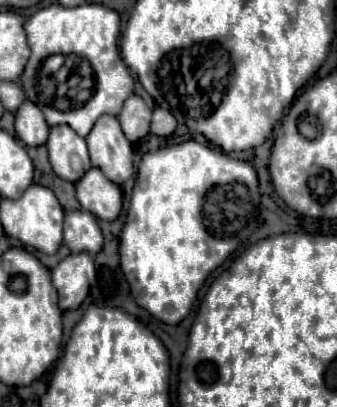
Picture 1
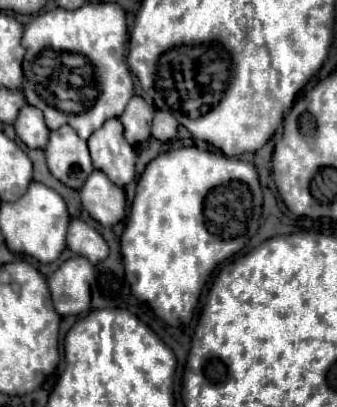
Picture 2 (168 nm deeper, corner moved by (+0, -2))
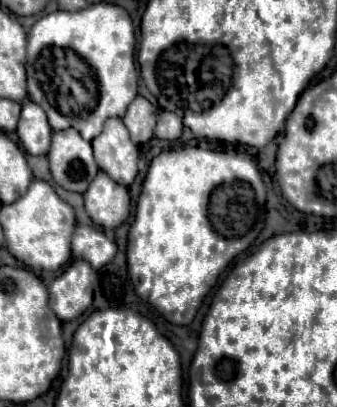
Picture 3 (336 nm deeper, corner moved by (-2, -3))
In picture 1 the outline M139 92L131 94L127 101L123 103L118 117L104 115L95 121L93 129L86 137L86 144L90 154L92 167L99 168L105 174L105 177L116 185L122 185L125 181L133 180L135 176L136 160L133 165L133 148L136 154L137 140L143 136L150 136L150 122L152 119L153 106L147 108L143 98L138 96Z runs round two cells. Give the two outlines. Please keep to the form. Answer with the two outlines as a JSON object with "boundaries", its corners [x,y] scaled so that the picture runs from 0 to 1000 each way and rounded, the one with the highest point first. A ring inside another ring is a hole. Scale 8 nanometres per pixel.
{"boundaries":[[[[407,224],[389,231],[350,280],[350,295],[374,339],[401,356],[412,354],[407,344],[418,344],[424,334],[442,339],[454,268],[448,258],[436,265],[436,256],[409,231]]],[[[309,283],[282,297],[276,317],[255,337],[255,354],[267,378],[273,410],[294,413],[312,435],[344,455],[362,455],[371,445],[395,442],[401,432],[404,393],[395,405],[395,364],[404,378],[404,359],[389,351],[359,314],[350,287]]]]}

